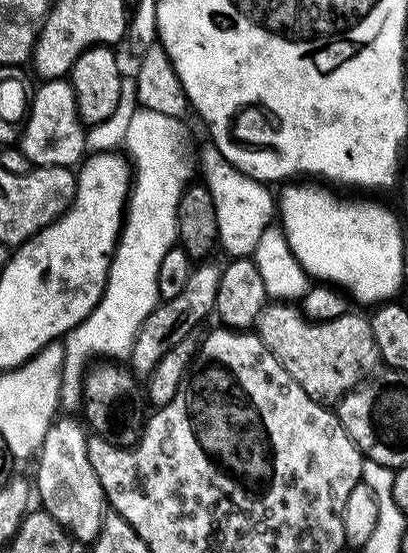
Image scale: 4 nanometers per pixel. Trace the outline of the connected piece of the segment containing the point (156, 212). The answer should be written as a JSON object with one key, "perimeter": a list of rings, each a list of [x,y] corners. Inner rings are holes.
{"perimeter":[[[135,107],[135,112],[126,120],[126,148],[129,163],[132,165],[132,187],[126,206],[126,214],[122,225],[122,234],[114,247],[114,255],[110,258],[110,276],[106,279],[106,289],[100,302],[64,337],[66,353],[63,356],[62,388],[59,391],[60,404],[63,409],[77,409],[82,402],[82,379],[91,362],[99,358],[113,358],[122,362],[129,357],[132,346],[136,342],[136,334],[159,304],[156,273],[160,270],[160,262],[164,254],[178,244],[178,207],[184,190],[191,183],[196,168],[190,165],[190,140],[186,137],[185,123],[176,117],[168,117],[159,111]]]}

